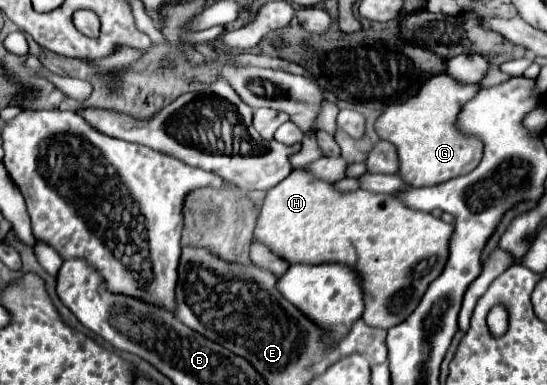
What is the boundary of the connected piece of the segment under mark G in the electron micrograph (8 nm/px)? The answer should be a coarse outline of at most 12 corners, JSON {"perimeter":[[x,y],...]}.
{"perimeter":[[446,74],[376,120],[408,186],[464,176],[482,144],[454,128],[478,92]]}

